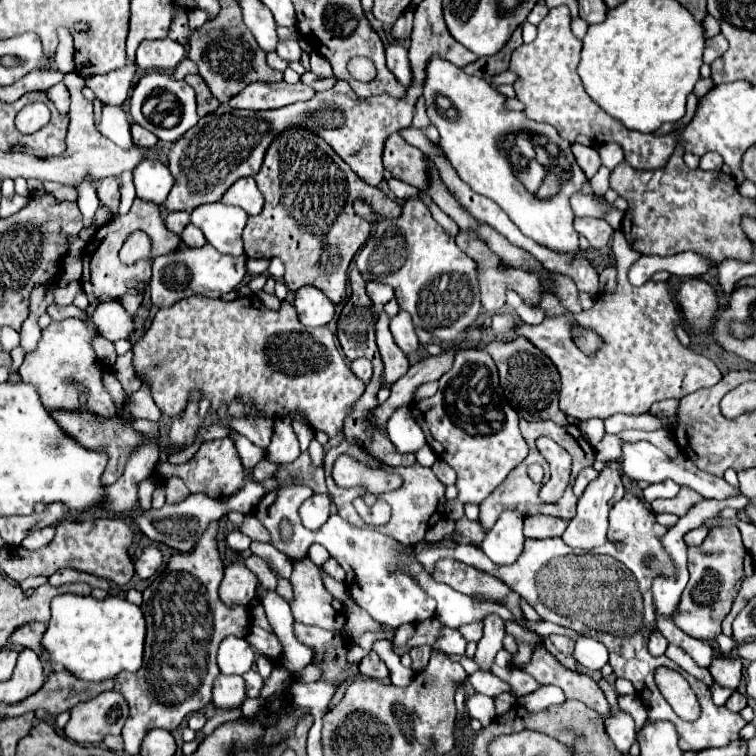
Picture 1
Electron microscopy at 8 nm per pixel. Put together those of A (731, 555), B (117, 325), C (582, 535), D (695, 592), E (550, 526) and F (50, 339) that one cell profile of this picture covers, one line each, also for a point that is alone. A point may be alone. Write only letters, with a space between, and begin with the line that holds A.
A D
B
C
E
F

